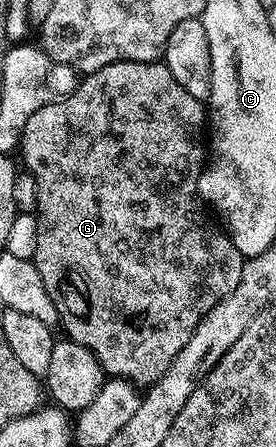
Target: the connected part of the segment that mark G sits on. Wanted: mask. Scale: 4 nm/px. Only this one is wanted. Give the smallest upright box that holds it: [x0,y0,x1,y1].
[20,61,246,388]

